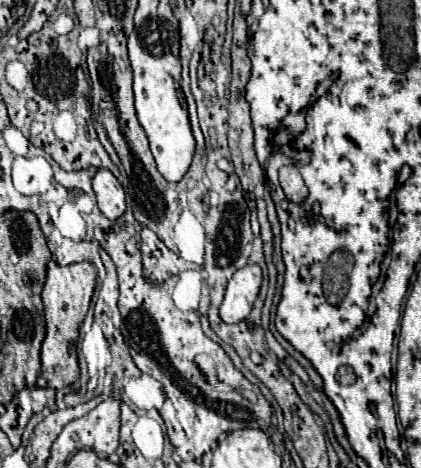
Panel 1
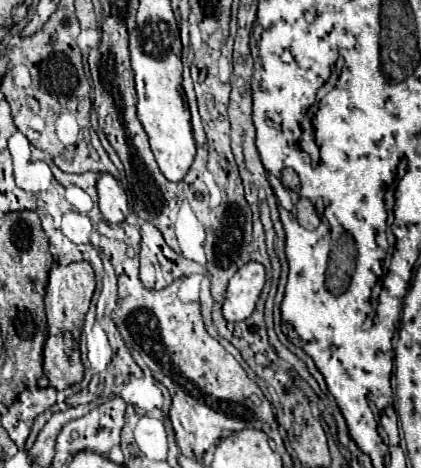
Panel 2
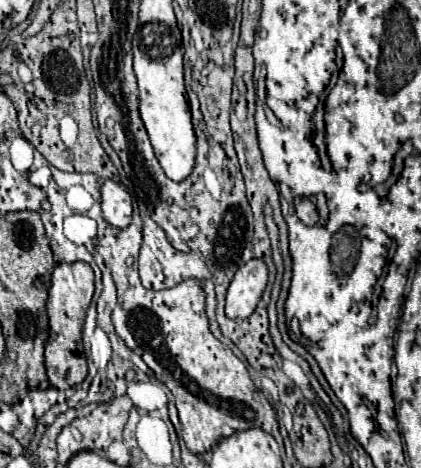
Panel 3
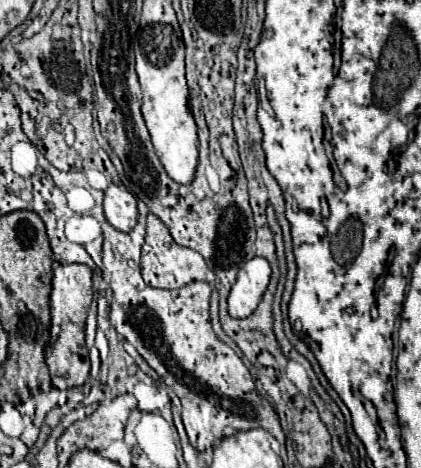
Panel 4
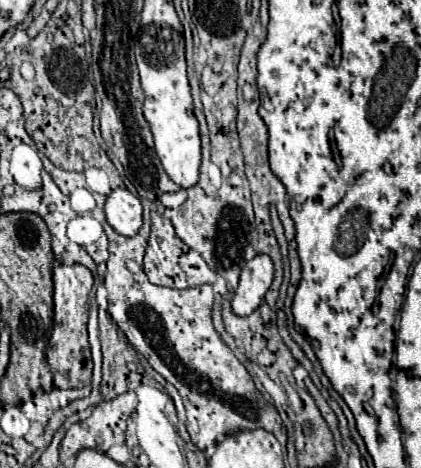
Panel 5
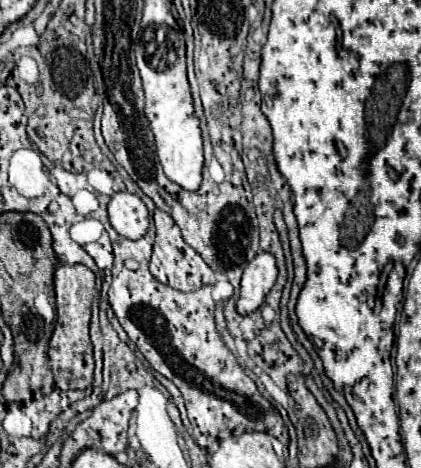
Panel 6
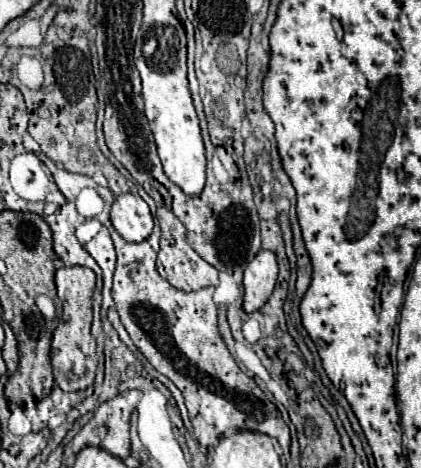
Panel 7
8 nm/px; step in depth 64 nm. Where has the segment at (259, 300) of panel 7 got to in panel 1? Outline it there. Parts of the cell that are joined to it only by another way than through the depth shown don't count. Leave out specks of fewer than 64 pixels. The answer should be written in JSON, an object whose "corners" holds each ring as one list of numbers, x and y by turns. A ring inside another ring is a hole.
{"corners":[[246,264,236,270,228,280,224,302,220,306,220,318,226,324,236,324,248,318,262,284,262,270,258,264]]}

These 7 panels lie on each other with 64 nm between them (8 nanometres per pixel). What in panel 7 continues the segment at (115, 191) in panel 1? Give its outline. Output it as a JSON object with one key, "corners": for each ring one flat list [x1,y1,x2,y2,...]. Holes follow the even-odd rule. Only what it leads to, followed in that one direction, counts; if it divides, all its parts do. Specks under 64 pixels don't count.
{"corners":[[122,194,114,200,110,220,126,242,144,242,154,230,148,204,138,194]]}

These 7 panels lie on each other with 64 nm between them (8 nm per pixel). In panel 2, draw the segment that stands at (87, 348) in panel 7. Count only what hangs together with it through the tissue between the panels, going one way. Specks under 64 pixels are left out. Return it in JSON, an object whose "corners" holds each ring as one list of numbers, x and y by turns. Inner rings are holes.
{"corners":[[74,262,68,266,54,264,50,270,44,298,48,316,48,338,44,344,44,375,50,380,50,386,54,386,56,390,64,390,84,378,84,364,80,358,80,334,86,312,90,308,94,284,94,270,90,262]]}

